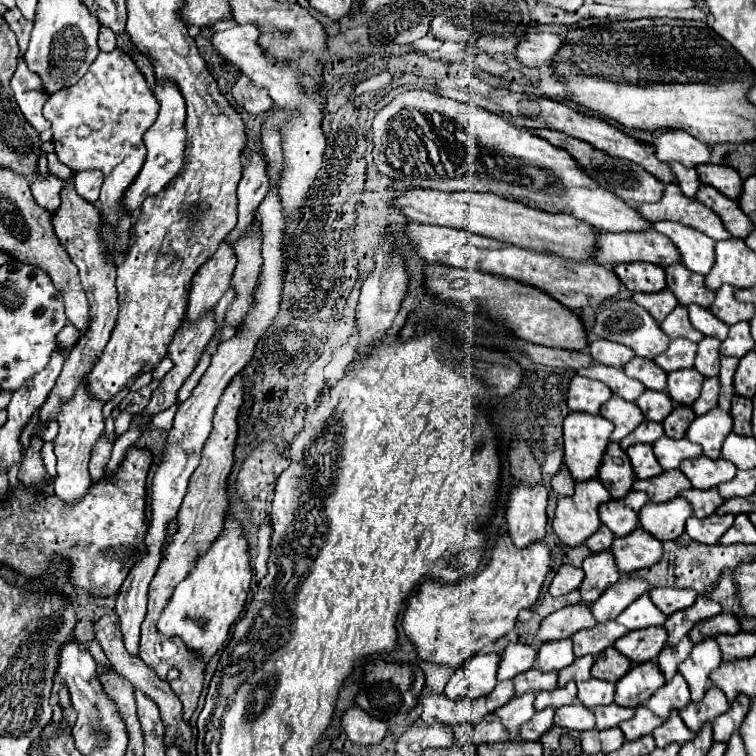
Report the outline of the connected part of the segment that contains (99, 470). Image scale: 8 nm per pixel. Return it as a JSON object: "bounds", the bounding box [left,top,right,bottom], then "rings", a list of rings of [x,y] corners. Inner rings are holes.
{"bounds":[88,433,112,479],"rings":[[[102,433],[100,439],[96,441],[94,449],[92,449],[90,463],[88,463],[92,479],[100,479],[104,475],[104,467],[106,467],[108,459],[110,459],[110,453],[112,453],[112,441],[108,439],[106,433]]]}

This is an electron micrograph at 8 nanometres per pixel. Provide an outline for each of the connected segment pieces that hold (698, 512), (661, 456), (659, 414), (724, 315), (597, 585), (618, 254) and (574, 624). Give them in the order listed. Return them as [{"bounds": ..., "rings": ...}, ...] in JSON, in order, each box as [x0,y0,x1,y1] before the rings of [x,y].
[{"bounds":[680,487,724,517],"rings":[[[712,487],[712,489],[706,489],[706,491],[700,491],[700,489],[688,489],[684,493],[680,493],[680,497],[684,497],[690,505],[692,505],[692,511],[694,511],[694,517],[708,517],[712,513],[716,513],[716,509],[724,503],[724,499],[720,497],[718,489]]]},{"bounds":[654,437,702,469],"rings":[[[660,437],[660,441],[654,443],[654,455],[662,469],[676,469],[684,459],[698,457],[700,453],[702,453],[700,445],[690,443],[688,439]]]},{"bounds":[636,389,674,423],"rings":[[[648,389],[636,399],[636,405],[640,407],[640,411],[648,421],[658,423],[664,421],[664,417],[668,417],[668,413],[672,413],[674,409],[674,403],[666,391],[648,391]]]},{"bounds":[710,285,754,325],"rings":[[[722,285],[716,291],[716,301],[712,303],[710,311],[718,319],[722,319],[726,325],[734,325],[734,323],[740,323],[740,321],[750,321],[754,317],[754,305],[736,301],[732,285]]]},{"bounds":[580,551,620,603],"rings":[[[608,551],[592,553],[590,557],[586,557],[582,569],[584,581],[580,585],[580,595],[586,603],[594,603],[604,593],[604,589],[610,587],[620,577],[620,571],[612,561],[612,553]]]},{"bounds":[594,229,680,267],"rings":[[[656,229],[644,233],[598,233],[594,261],[600,265],[644,261],[658,267],[680,263],[680,251]]]},{"bounds":[534,605,596,647],"rings":[[[570,605],[560,611],[554,611],[542,621],[542,627],[534,639],[534,647],[538,647],[544,641],[554,641],[554,639],[568,639],[576,631],[586,629],[596,625],[596,619],[590,611],[588,605]]]}]

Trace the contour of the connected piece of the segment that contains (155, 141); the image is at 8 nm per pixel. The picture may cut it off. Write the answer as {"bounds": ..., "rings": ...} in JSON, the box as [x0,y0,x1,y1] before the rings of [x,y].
{"bounds":[124,81,186,213],"rings":[[[156,81],[154,95],[158,99],[160,111],[158,111],[158,117],[152,123],[152,127],[144,133],[144,145],[148,149],[148,157],[146,157],[146,163],[144,163],[140,175],[128,187],[128,193],[124,193],[124,207],[130,213],[140,209],[142,201],[148,195],[160,193],[160,189],[164,189],[168,185],[168,181],[172,181],[172,177],[176,177],[176,173],[182,169],[182,159],[184,159],[184,117],[186,117],[184,97],[180,95],[178,85],[172,83],[172,81]]]}

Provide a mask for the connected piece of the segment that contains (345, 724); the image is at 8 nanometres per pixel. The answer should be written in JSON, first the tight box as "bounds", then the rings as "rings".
{"bounds":[340,705,388,745],"rings":[[[352,705],[350,709],[346,709],[340,723],[342,723],[342,729],[346,731],[348,739],[354,743],[360,743],[360,745],[380,743],[388,731],[386,721],[368,715],[358,705]]]}

